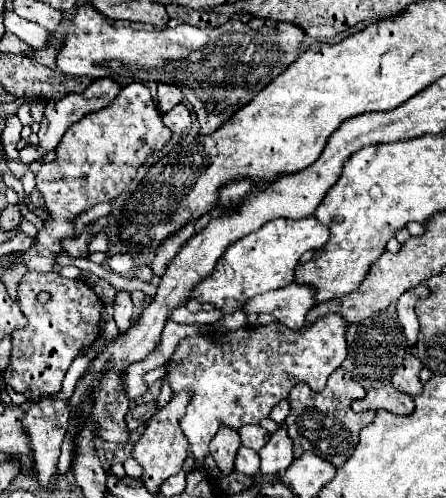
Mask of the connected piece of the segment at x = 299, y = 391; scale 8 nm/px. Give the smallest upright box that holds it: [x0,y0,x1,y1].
[286,369,374,467]

